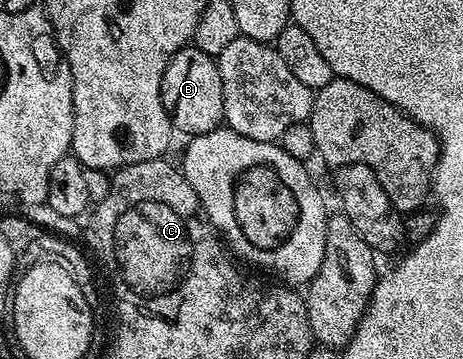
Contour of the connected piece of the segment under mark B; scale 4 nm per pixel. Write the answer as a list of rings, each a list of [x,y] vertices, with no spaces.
[[[194,46],[180,49],[162,74],[162,106],[172,118],[173,129],[191,138],[212,132],[225,123],[223,84],[217,61]]]

